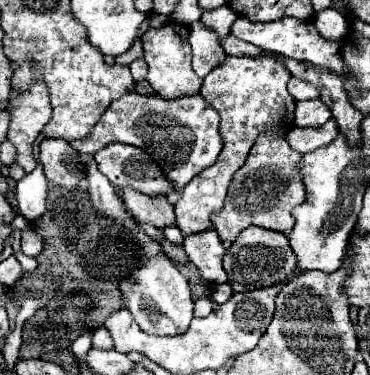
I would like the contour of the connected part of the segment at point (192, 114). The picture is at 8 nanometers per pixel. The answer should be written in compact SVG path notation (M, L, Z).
M130 92L108 106L98 124L94 124L94 128L90 130L90 136L72 140L70 144L82 154L96 154L110 142L138 146L146 150L156 164L160 164L162 174L166 174L166 180L172 182L174 190L180 190L192 180L192 176L198 176L202 170L216 162L224 146L218 124L218 112L210 108L210 104L200 94L164 100L158 96L142 96Z

